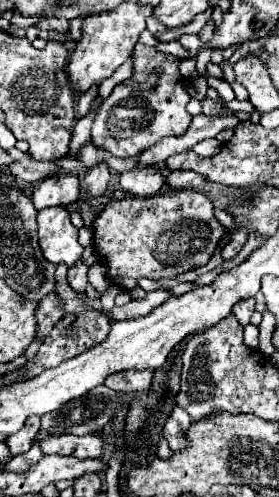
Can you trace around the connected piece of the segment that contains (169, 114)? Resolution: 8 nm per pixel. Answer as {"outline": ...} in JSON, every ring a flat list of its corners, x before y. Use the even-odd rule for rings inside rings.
{"outline":[[137,43,133,51,133,63,133,77,117,85,113,93,103,101,91,129,91,143,99,149,109,151,115,157,133,157,139,151,151,147,151,143,157,143,161,137,179,137,183,135,183,131,187,131,191,123,191,115,185,111,185,105,189,101,187,79,183,79,179,73,179,59,159,53,155,51,155,47,145,47],[151,71,159,71,157,89,133,93,129,85,147,79]]}

